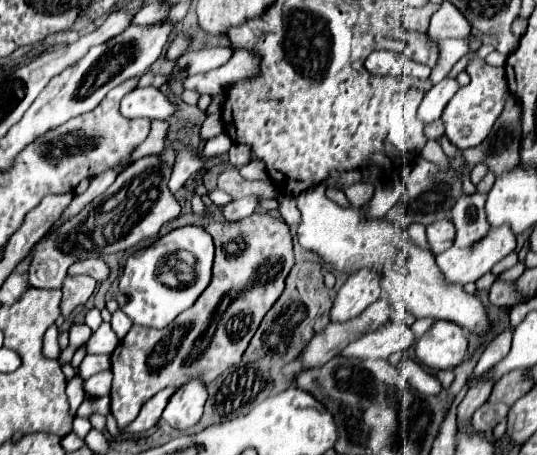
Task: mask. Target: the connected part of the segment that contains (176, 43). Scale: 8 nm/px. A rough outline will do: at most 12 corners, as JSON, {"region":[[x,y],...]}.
{"region":[[176,37],[170,43],[166,57],[178,57],[190,41],[184,37]]}

